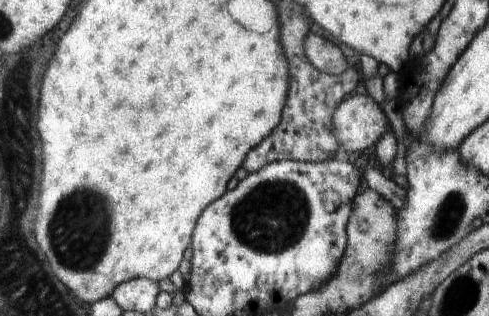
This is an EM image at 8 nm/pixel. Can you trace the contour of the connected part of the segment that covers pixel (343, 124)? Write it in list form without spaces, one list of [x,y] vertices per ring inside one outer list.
[[[369,95],[345,99],[335,109],[331,121],[340,151],[349,155],[376,146],[383,131],[392,129],[385,111]]]

